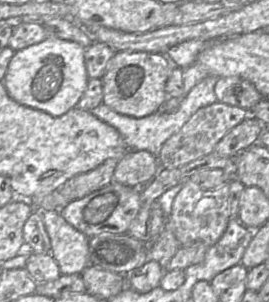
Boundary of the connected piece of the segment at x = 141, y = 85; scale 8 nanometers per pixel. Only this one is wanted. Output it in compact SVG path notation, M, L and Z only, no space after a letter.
M115 52L101 78L103 103L120 114L136 118L153 114L162 107L168 98L165 86L172 69L175 67L179 66L167 53Z

